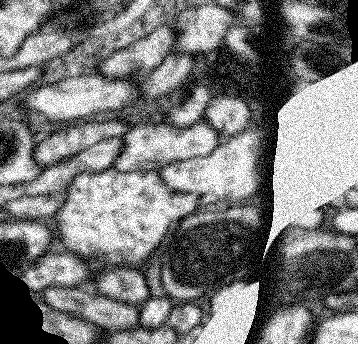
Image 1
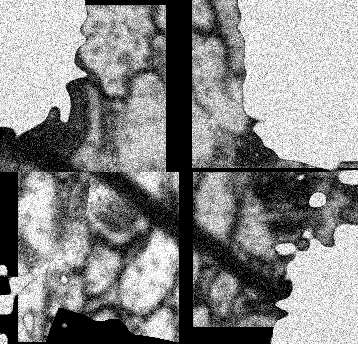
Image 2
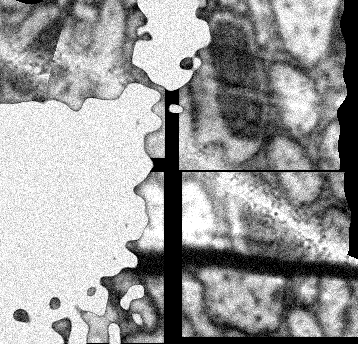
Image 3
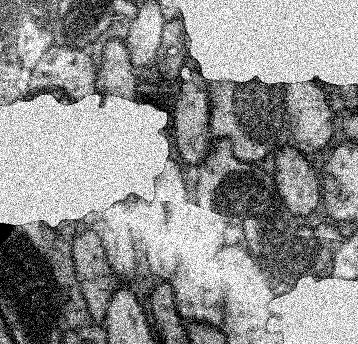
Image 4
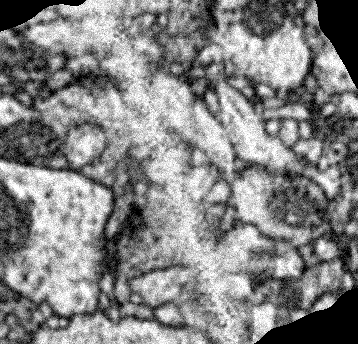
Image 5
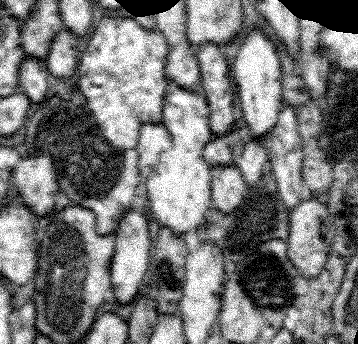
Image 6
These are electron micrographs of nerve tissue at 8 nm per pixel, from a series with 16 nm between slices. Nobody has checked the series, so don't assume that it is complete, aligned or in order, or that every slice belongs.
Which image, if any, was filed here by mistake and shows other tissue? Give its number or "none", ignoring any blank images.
5

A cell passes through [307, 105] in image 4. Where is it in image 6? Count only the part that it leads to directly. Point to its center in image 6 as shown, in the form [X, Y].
[12, 242]

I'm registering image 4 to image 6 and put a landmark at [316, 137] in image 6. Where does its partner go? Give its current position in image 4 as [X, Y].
[65, 297]

